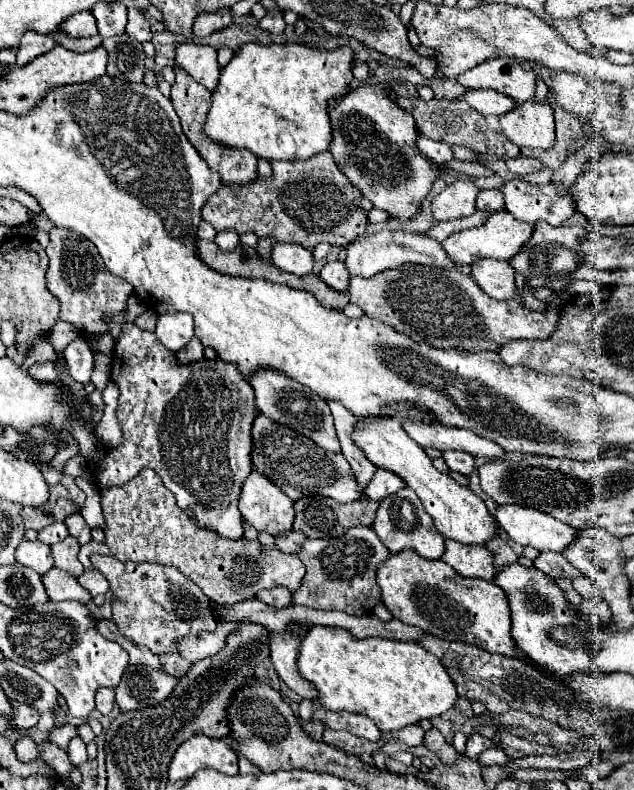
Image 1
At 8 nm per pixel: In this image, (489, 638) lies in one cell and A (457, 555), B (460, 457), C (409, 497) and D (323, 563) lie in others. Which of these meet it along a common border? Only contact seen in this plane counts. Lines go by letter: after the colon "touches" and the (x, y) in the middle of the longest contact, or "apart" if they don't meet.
A: touches (462, 574)
B: apart
C: touches (417, 554)
D: touches (376, 578)

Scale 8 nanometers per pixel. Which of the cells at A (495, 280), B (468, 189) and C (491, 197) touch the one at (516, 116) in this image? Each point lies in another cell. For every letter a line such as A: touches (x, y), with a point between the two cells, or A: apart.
A: apart
B: apart
C: apart

